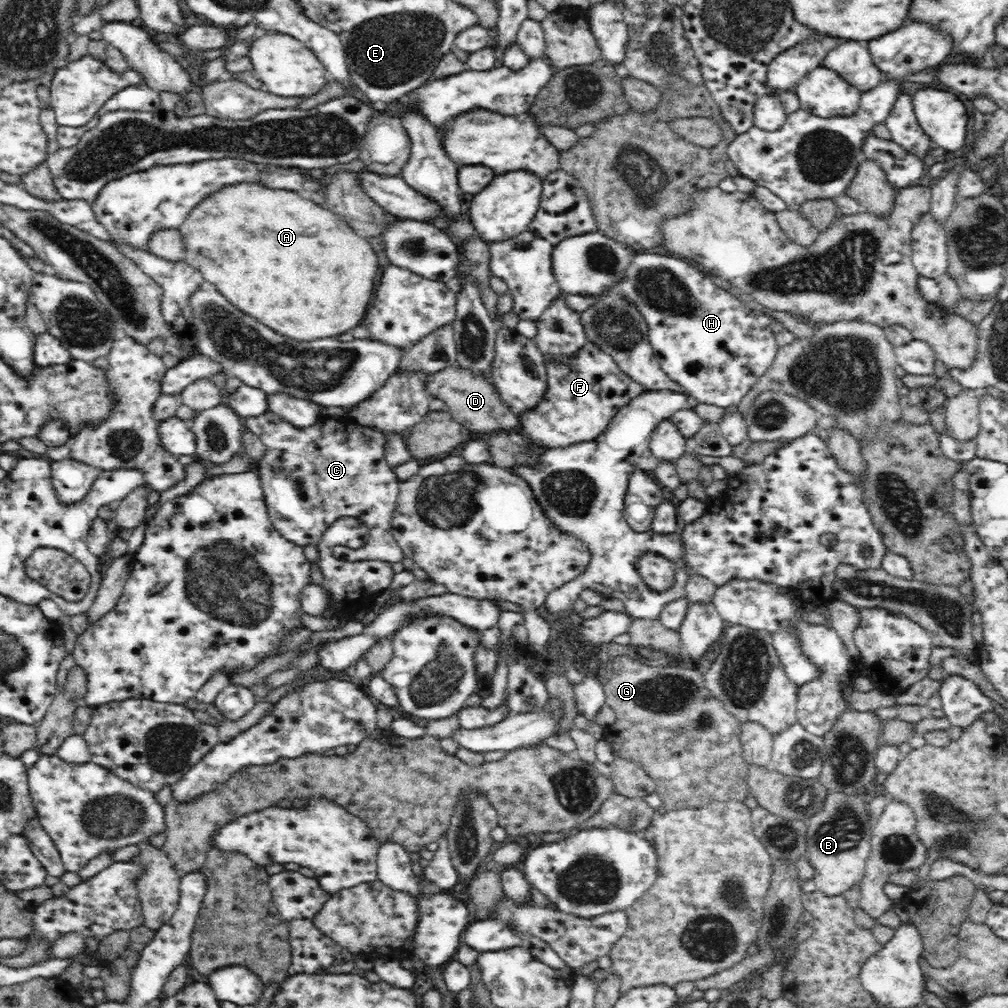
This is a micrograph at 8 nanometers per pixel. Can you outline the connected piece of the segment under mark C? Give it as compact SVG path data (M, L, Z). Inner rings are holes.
M271 410L262 416L243 417L244 429L260 438L266 448L266 456L256 464L256 472L262 479L262 489L268 514L271 522L280 534L300 546L318 546L324 538L324 532L328 531L337 521L342 518L359 519L368 526L370 535L376 536L376 550L370 552L332 552L338 558L350 559L376 559L384 562L402 562L404 551L398 546L392 536L392 513L396 508L399 495L399 478L388 466L385 459L388 437L383 432L372 427L360 426L351 417L342 420L332 420L327 416L302 430L284 422Z

